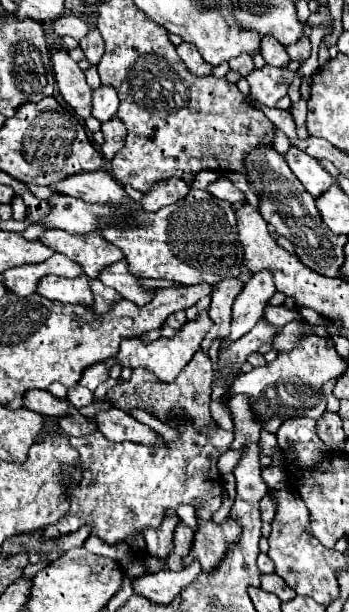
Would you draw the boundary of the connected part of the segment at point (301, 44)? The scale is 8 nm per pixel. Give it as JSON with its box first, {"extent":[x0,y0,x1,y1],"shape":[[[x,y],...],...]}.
{"extent":[287,37,311,63],"shape":[[[301,37],[297,43],[289,45],[287,47],[287,55],[291,57],[291,61],[303,63],[311,55],[311,43],[309,43],[309,39],[307,37]]]}

